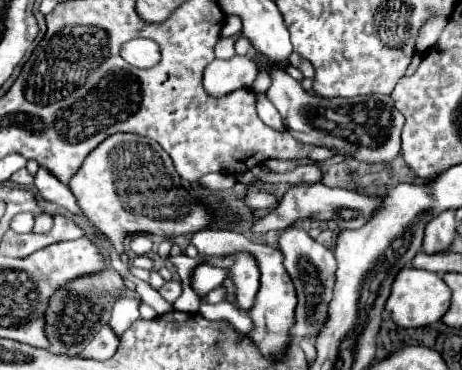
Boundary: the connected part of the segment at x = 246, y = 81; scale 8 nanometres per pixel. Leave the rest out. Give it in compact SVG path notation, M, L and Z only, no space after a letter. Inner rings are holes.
M249 56L213 60L205 68L203 88L209 96L227 96L239 88L251 88L257 78L257 66Z

